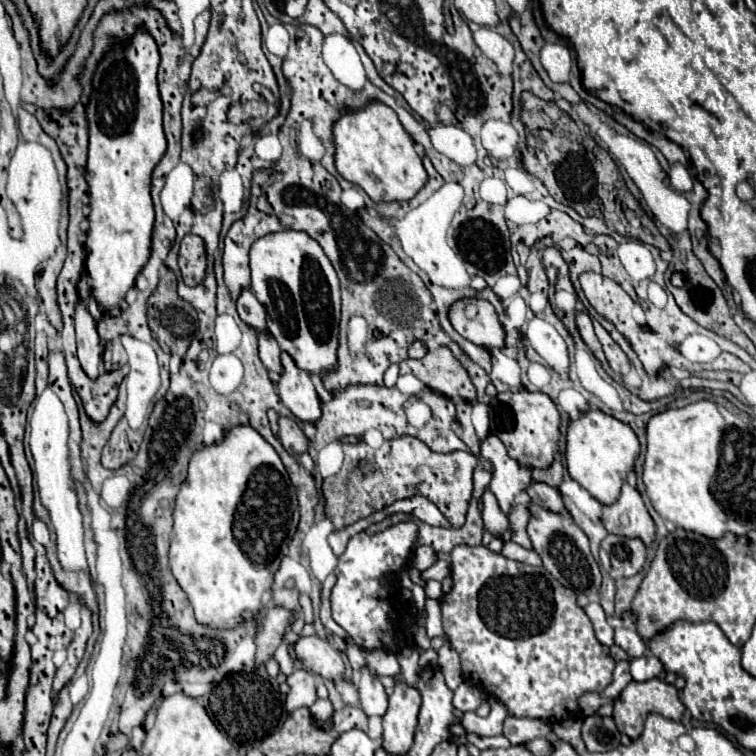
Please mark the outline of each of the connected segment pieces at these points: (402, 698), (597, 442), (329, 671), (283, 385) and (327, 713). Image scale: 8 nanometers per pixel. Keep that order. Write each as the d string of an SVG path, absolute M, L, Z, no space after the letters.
M396 682L388 698L388 710L382 716L384 750L390 754L406 754L412 746L416 718L420 710L420 692L406 684Z
M586 410L580 418L570 420L566 436L566 462L570 476L588 490L602 504L612 504L620 496L620 486L628 472L634 468L634 460L640 452L634 430L618 418L604 414L602 410Z
M316 634L298 638L298 642L294 644L294 652L306 670L316 672L324 678L336 680L344 672L344 662L338 650L334 650L326 640L318 638Z
M284 352L280 362L284 362L284 374L280 374L280 382L276 384L280 400L298 420L316 422L320 418L320 400L312 386L310 374L304 374L304 370L300 370Z
M316 700L314 702L314 706L310 708L310 712L312 712L312 716L316 718L316 720L322 720L322 722L326 722L330 716L332 716L332 702L330 700Z

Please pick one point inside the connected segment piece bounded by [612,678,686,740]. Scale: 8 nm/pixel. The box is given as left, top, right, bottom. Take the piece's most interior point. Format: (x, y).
(638, 699)

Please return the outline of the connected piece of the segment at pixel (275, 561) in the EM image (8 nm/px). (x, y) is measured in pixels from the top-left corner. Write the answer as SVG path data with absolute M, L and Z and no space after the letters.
M234 426L232 430L228 430L224 434L224 438L220 442L196 450L190 458L190 464L188 464L188 476L180 486L180 494L176 496L174 534L172 534L172 544L170 544L170 570L172 570L174 578L178 580L180 588L188 594L190 604L192 604L194 614L196 614L196 620L200 624L206 624L212 628L230 628L230 626L236 626L240 622L240 616L244 610L258 614L264 608L262 596L272 586L272 576L280 566L280 558L284 554L288 554L288 544L296 532L296 526L298 526L298 500L296 500L294 486L288 478L288 472L286 472L280 456L276 454L276 450L256 430L252 430L252 426Z

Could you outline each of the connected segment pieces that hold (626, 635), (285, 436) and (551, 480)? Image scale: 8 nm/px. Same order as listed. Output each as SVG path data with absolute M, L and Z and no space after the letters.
M616 626L614 644L618 644L620 648L624 648L624 652L630 658L640 658L640 656L646 654L646 644L640 638L640 634L636 630L630 630L630 628L624 628L624 626Z
M278 418L278 424L280 424L278 438L280 438L280 442L284 444L286 452L288 452L288 454L294 454L294 456L306 452L306 448L308 448L308 438L304 436L300 424L294 422L294 420L290 420L290 418Z
M556 458L552 462L552 466L548 466L544 470L540 470L540 468L532 470L532 480L546 482L550 486L560 486L560 482L562 482L562 462L560 462L560 458Z

